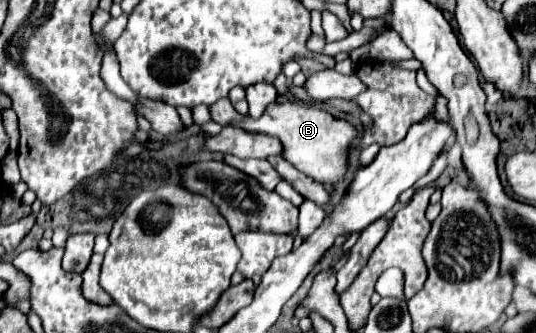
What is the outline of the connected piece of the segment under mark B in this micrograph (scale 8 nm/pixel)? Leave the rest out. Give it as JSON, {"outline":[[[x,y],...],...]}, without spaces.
{"outline":[[[291,101],[269,105],[259,119],[245,115],[241,121],[231,121],[229,125],[241,127],[249,133],[263,133],[263,135],[277,137],[283,147],[281,157],[285,157],[301,173],[305,173],[307,177],[313,177],[315,181],[319,181],[323,185],[331,185],[331,183],[343,179],[343,175],[347,171],[345,149],[357,137],[357,129],[353,125],[349,125],[347,121],[335,119],[325,109],[303,107],[303,105],[291,103]]]}

